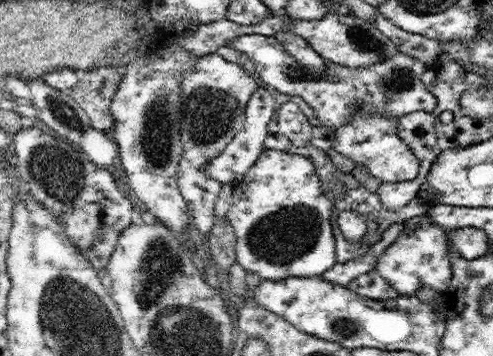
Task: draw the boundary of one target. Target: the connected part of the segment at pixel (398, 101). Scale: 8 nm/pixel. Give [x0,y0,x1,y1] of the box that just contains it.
[228,33,438,135]

